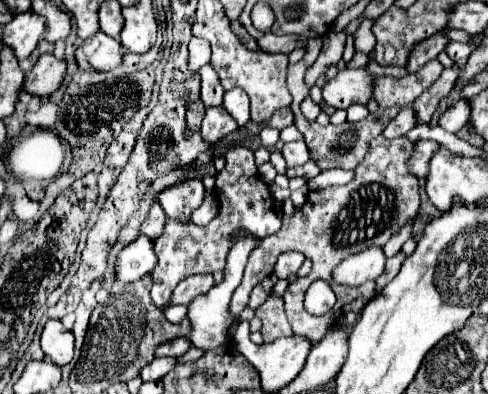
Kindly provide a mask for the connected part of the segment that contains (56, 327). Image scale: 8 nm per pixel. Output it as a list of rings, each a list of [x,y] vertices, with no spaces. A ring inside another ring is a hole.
[[[48,319],[44,329],[42,329],[42,351],[44,355],[56,363],[56,365],[66,365],[70,363],[74,355],[74,335],[72,331],[64,329],[60,319]]]

